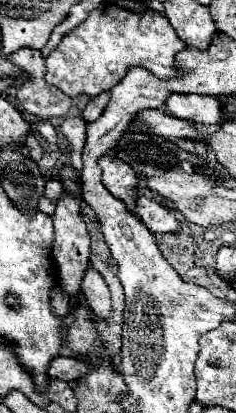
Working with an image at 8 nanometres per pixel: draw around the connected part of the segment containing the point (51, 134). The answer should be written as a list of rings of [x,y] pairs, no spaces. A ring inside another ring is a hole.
[[[49,121],[34,124],[34,127],[48,142],[58,144],[58,134],[54,126]]]

